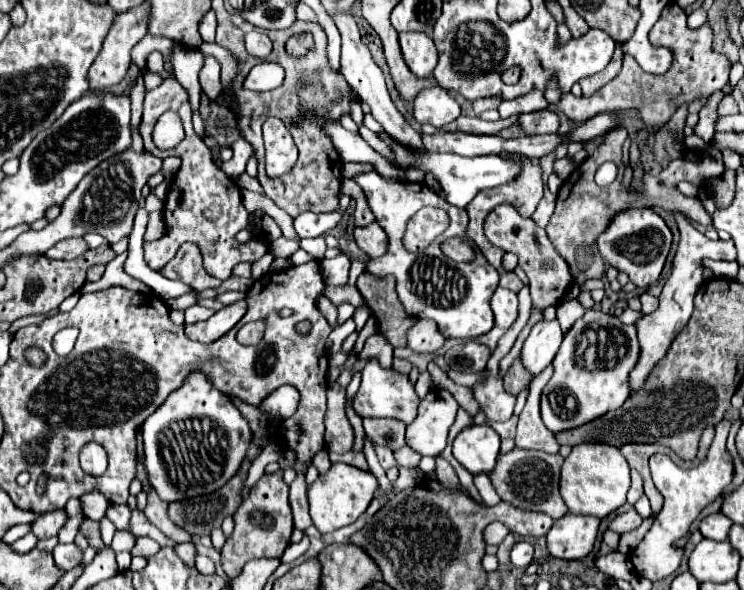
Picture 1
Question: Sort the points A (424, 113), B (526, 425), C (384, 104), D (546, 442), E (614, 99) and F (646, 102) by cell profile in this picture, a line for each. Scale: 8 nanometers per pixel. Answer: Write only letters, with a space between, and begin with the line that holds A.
A
B D
C
E F

